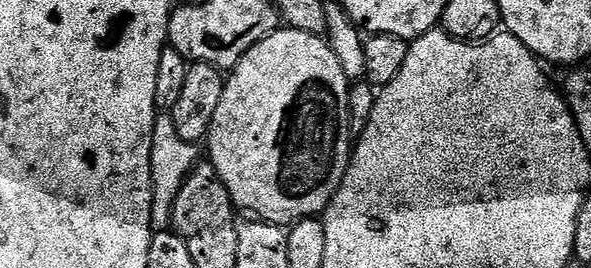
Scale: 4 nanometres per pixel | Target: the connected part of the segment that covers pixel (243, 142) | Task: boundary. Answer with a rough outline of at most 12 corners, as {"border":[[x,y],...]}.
{"border":[[280,27],[230,69],[205,147],[268,224],[331,202],[349,81]]}

